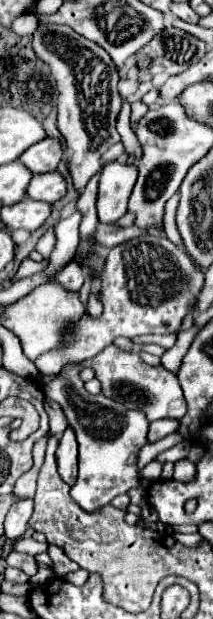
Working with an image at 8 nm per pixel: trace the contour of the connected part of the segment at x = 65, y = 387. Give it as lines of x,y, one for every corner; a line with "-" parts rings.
66,365
60,375
48,383
46,395
62,405
80,447
78,479
72,485
70,495
84,511
96,511
108,505
116,495
128,493
138,485
136,459
140,447
146,445
150,423
142,411
130,411
122,403
110,401
104,395
90,395
78,373
78,365

